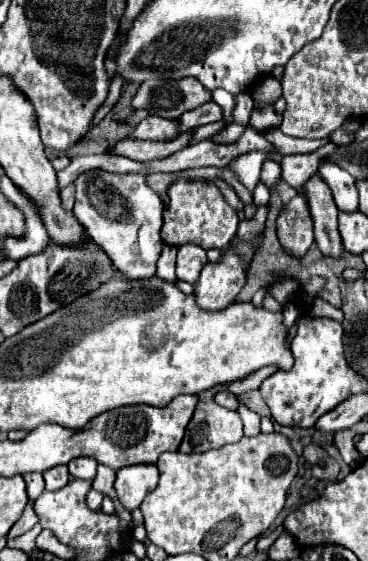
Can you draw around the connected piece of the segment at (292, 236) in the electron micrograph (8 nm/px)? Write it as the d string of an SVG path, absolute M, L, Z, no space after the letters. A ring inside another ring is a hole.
M296 195L282 207L276 219L276 233L282 249L296 259L302 259L314 243L312 229L314 225L308 213L306 199L302 195Z

